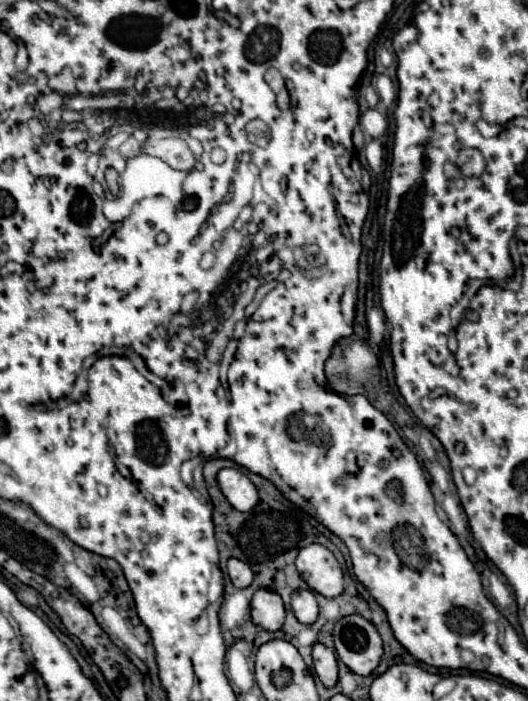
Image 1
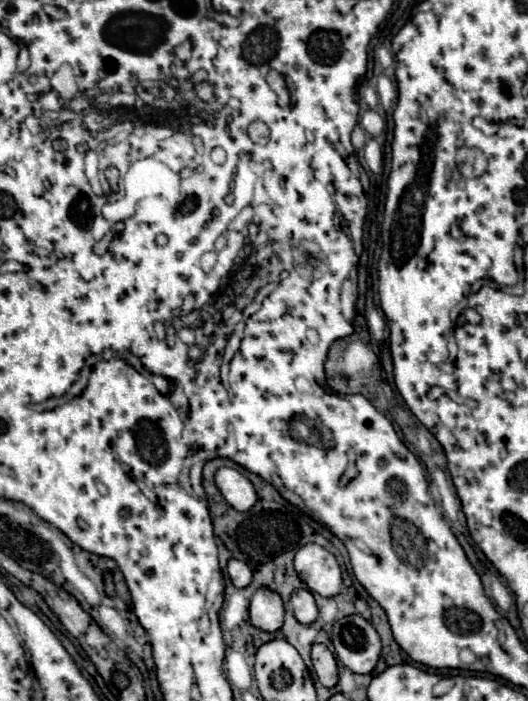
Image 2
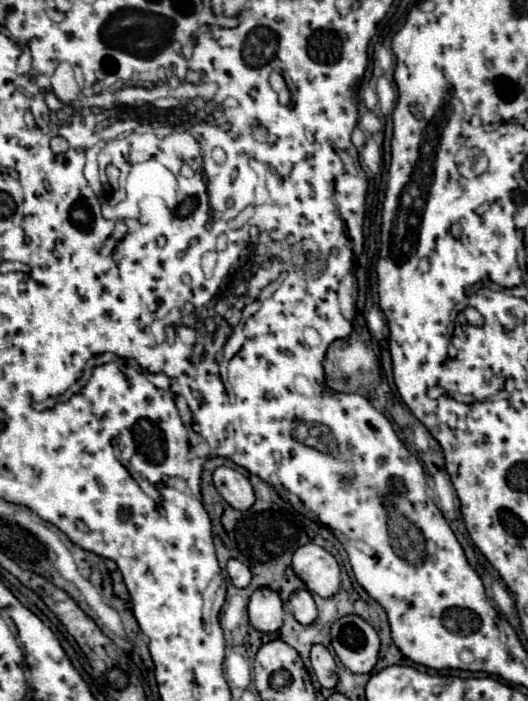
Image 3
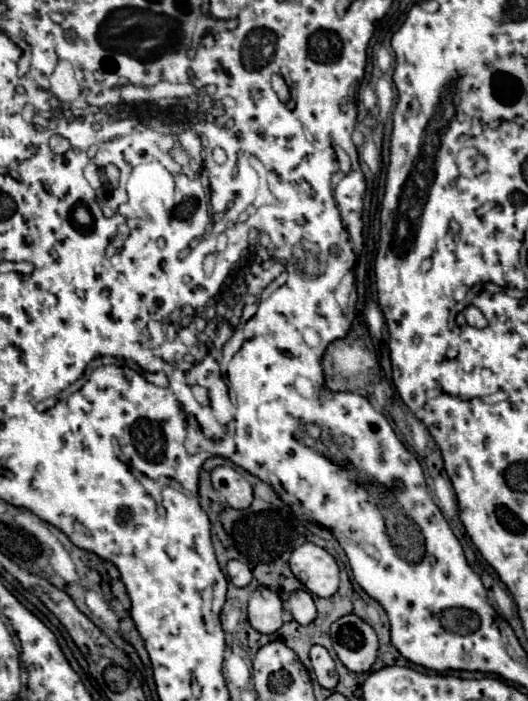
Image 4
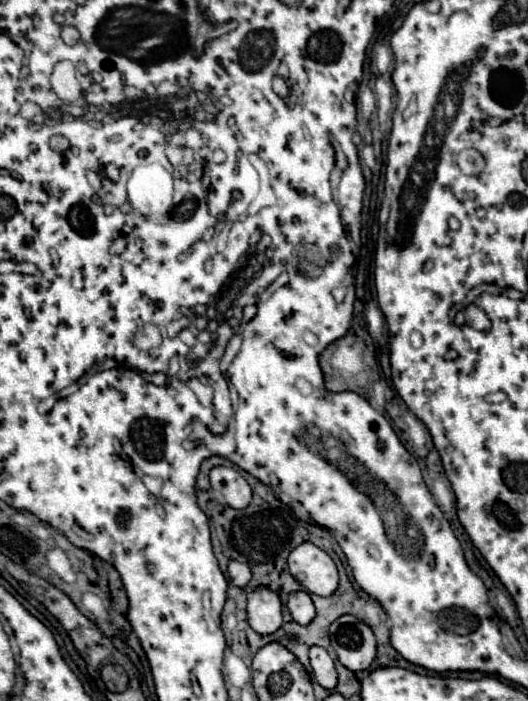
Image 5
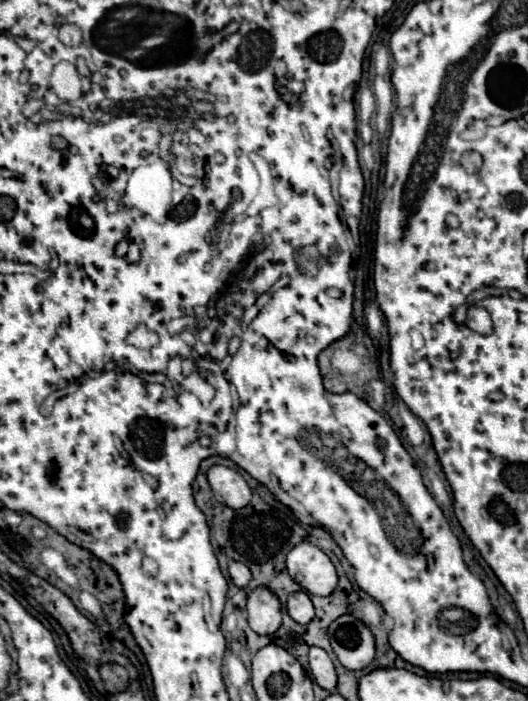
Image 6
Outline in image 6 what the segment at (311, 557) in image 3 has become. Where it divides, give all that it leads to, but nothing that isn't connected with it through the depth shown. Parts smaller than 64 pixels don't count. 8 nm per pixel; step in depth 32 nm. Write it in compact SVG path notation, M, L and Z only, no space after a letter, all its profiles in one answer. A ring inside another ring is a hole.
M302 542L290 550L286 558L290 576L310 594L330 596L338 584L332 560L314 544Z

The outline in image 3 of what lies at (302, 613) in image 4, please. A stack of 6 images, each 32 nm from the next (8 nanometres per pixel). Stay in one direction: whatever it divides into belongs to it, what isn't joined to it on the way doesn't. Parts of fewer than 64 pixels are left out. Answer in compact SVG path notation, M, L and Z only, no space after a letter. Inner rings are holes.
M296 590L290 596L290 610L292 610L294 618L300 624L312 624L316 620L316 616L318 616L314 598L312 598L312 594L308 590Z

